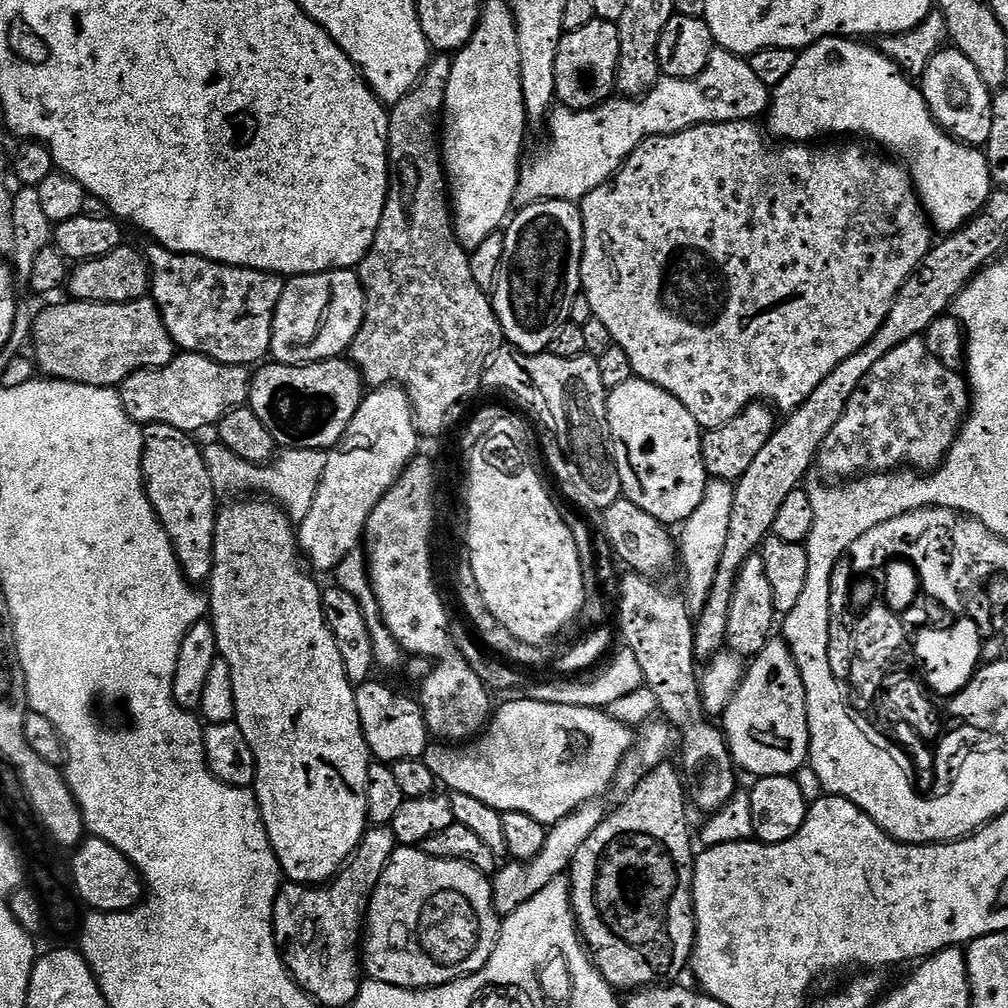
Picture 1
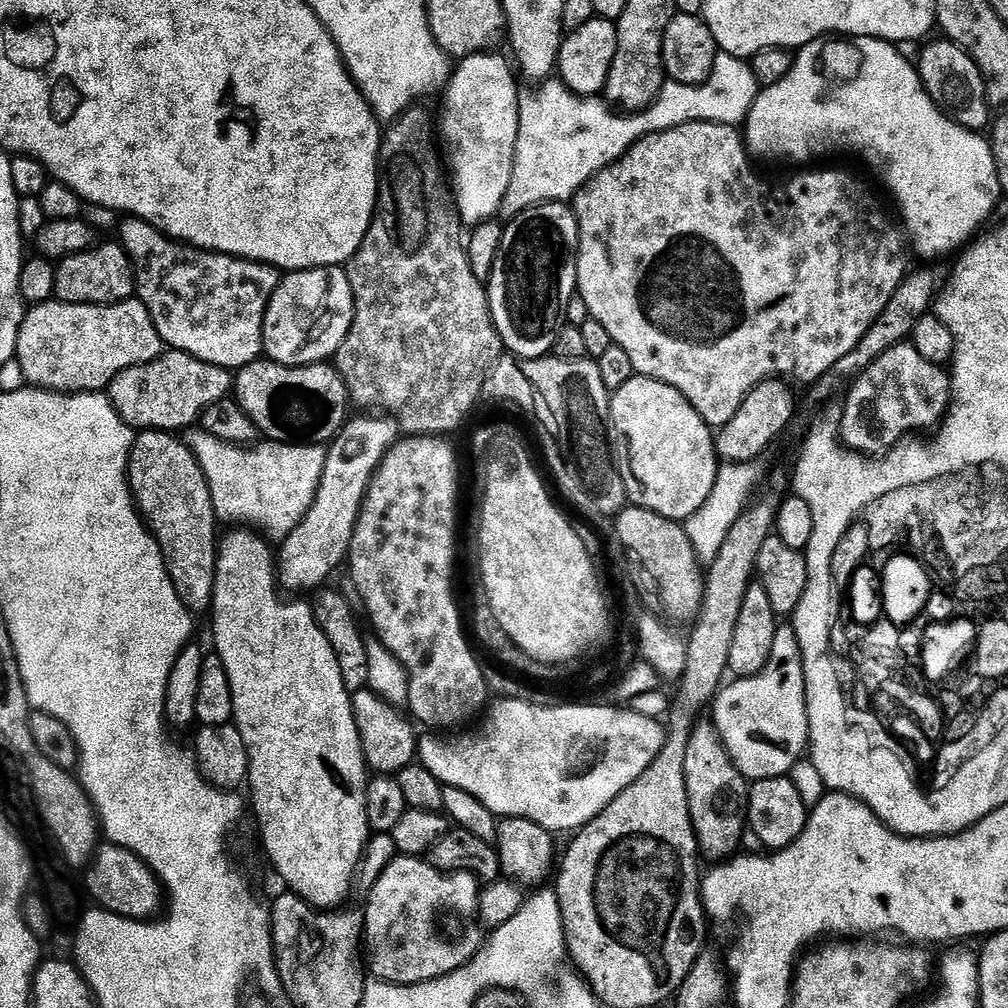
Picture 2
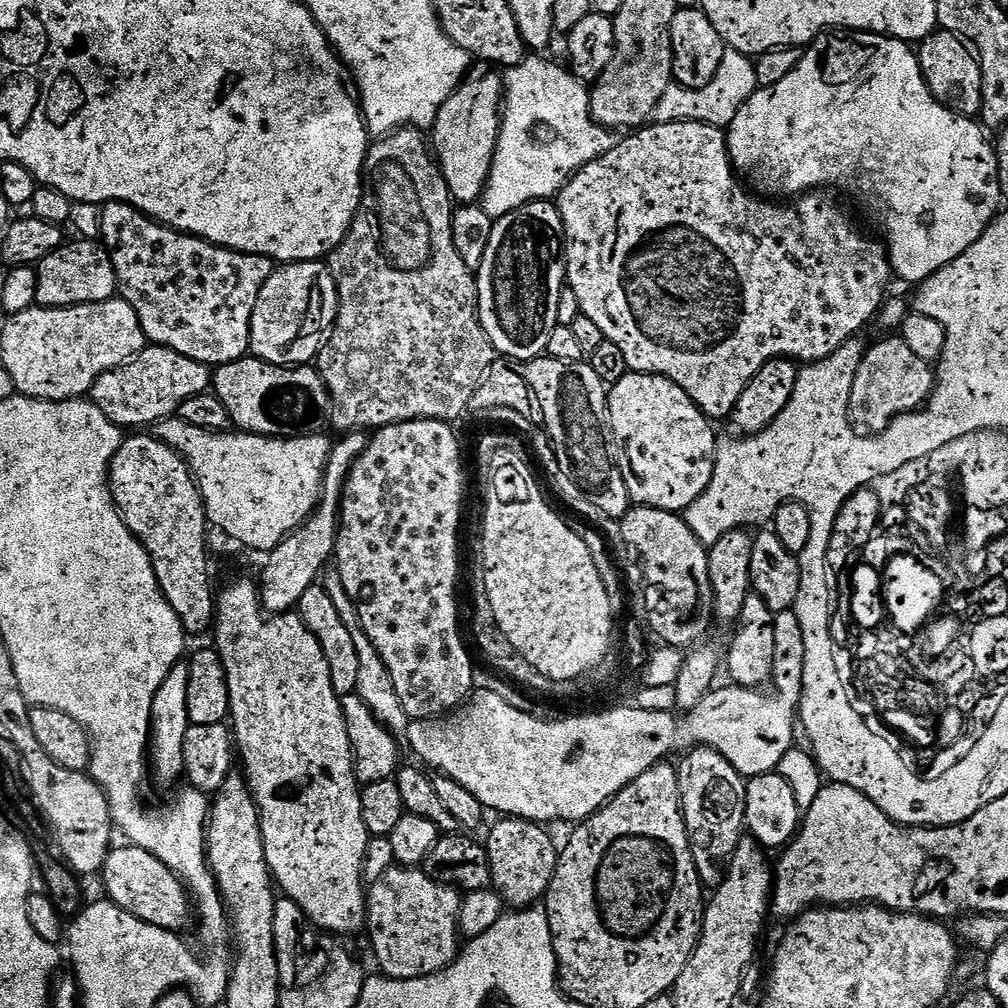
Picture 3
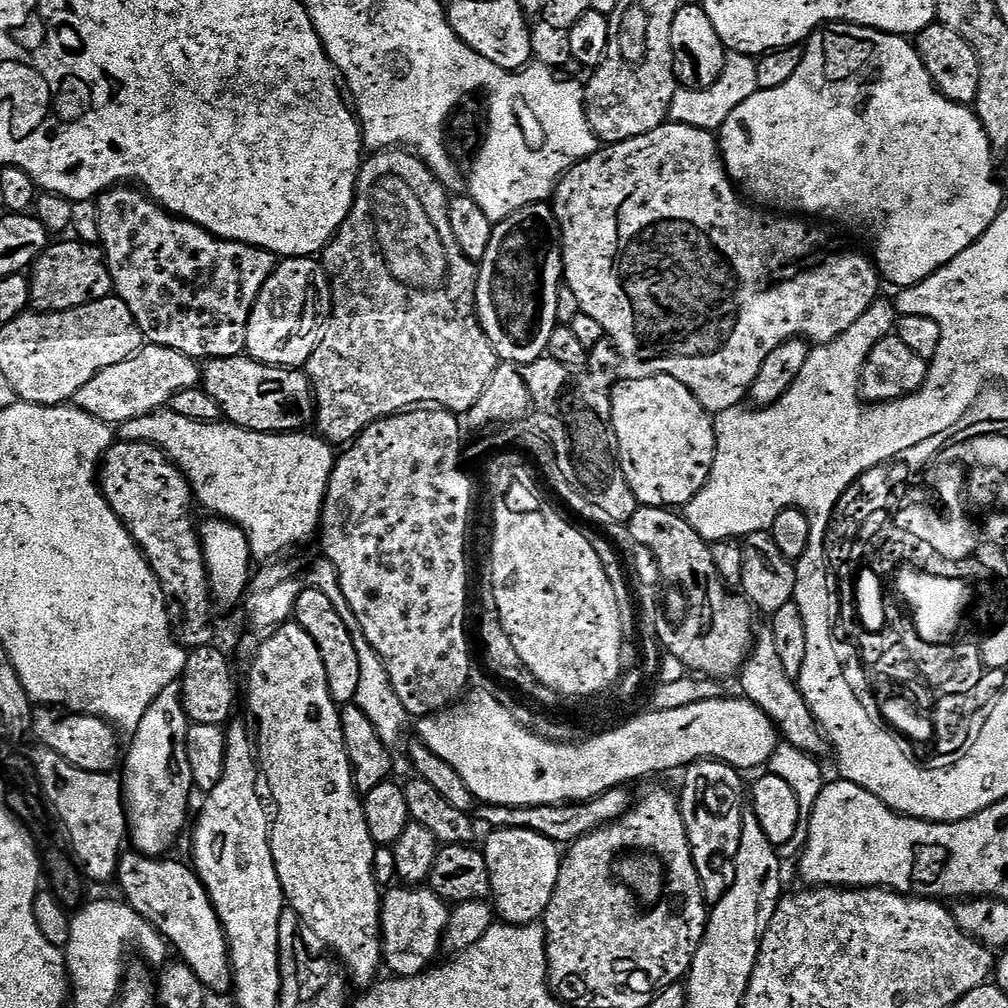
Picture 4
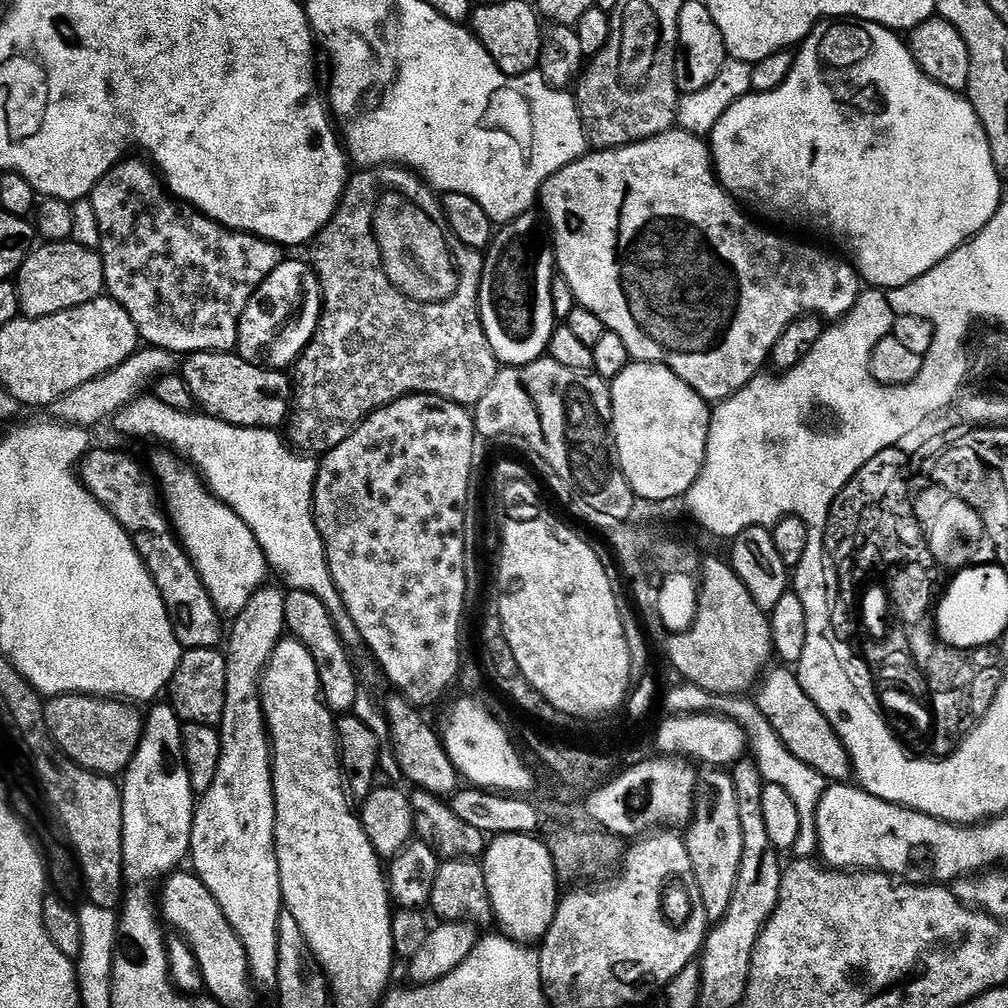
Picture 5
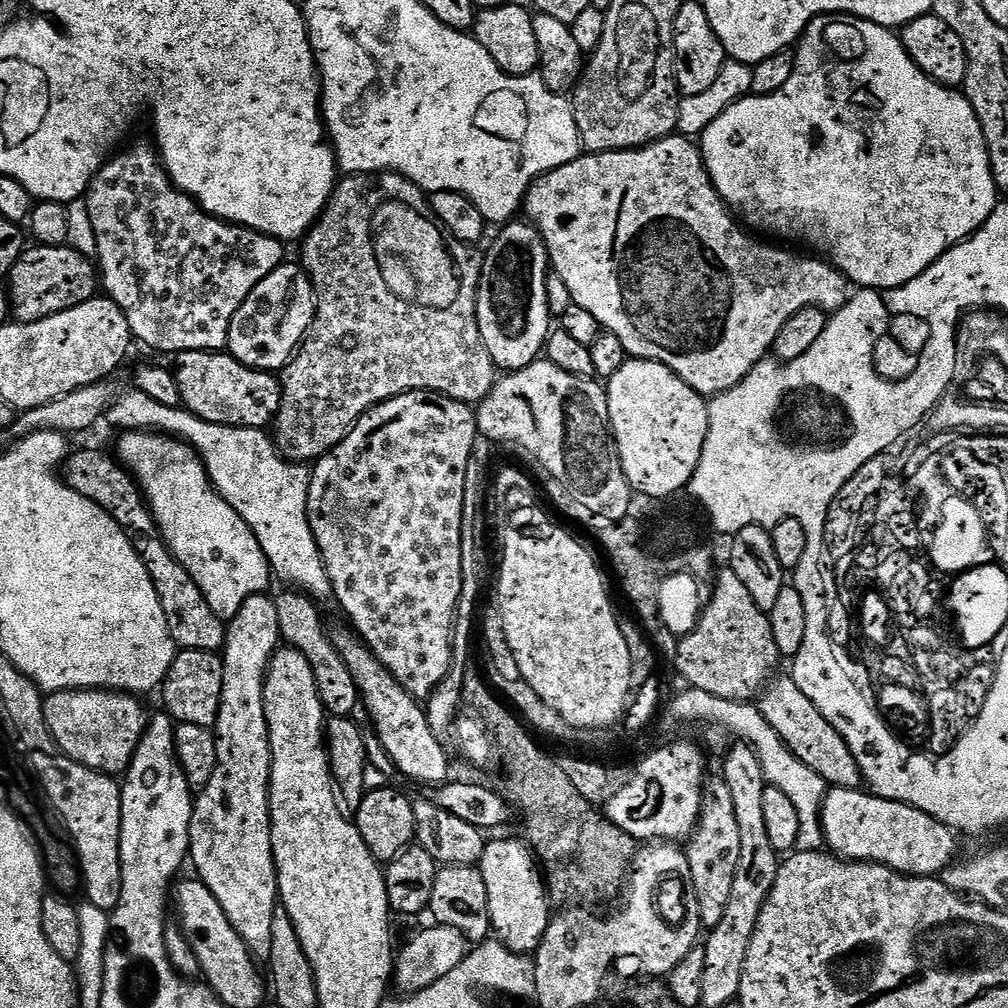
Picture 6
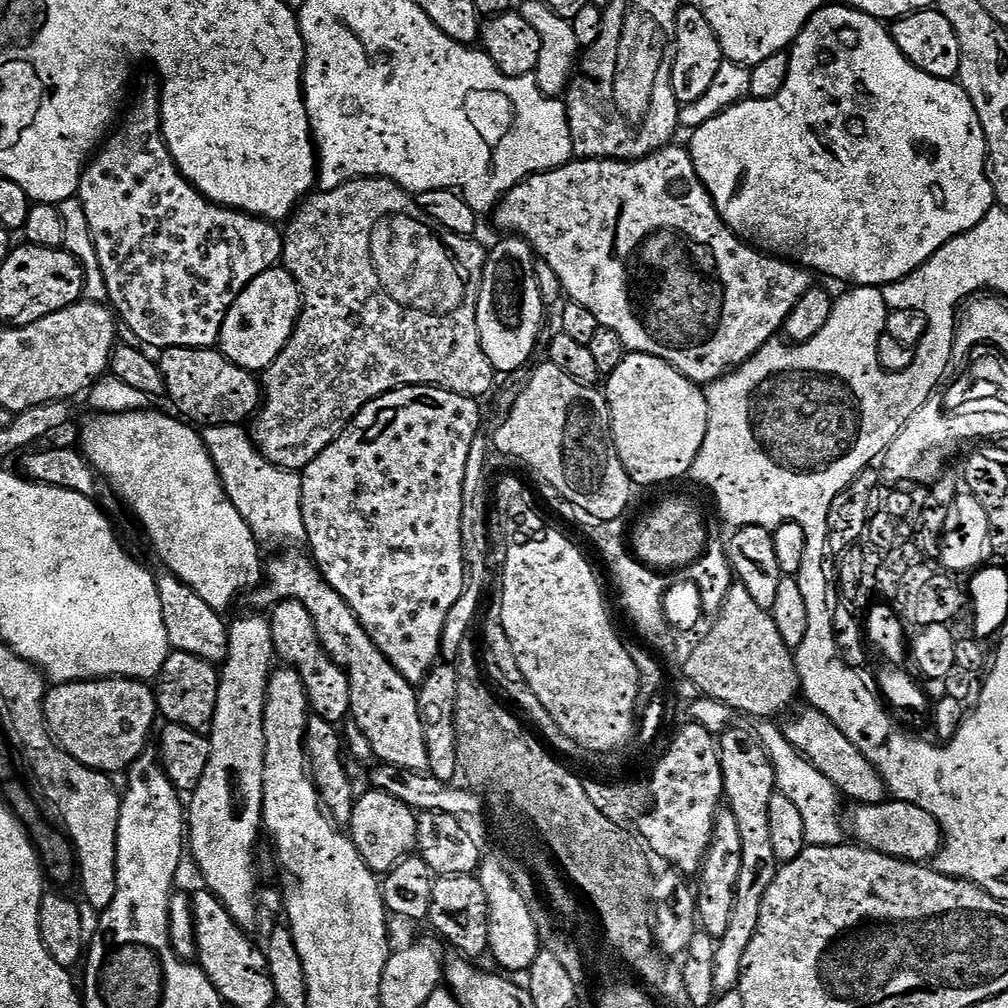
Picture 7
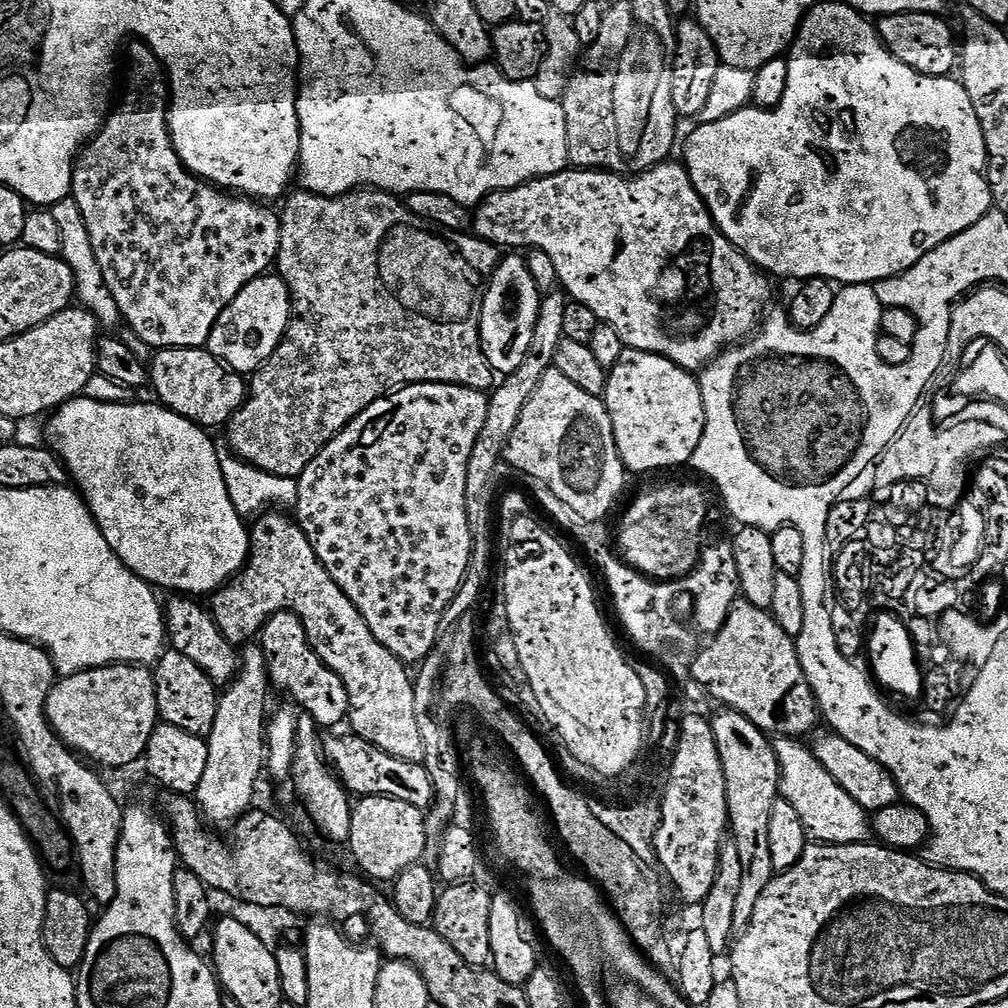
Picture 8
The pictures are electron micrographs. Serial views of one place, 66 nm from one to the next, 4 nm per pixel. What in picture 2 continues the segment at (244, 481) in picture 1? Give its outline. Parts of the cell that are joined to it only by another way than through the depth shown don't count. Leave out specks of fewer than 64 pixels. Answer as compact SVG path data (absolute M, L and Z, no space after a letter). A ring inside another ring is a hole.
M202 430L185 431L182 439L198 458L202 474L206 474L217 521L263 530L276 542L284 541L298 522L306 518L316 497L322 470L326 470L328 449L322 444L257 442L241 446L222 442L222 438L214 438L214 434Z

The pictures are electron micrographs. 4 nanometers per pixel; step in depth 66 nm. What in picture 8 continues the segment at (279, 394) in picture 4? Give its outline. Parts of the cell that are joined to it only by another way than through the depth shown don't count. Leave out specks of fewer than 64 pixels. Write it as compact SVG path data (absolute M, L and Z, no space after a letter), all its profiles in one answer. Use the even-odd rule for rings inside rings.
M207 347L159 349L150 360L150 388L156 391L155 399L165 408L205 430L223 429L229 418L248 398L248 384L245 377L235 372L233 368L228 368L213 352L209 352Z

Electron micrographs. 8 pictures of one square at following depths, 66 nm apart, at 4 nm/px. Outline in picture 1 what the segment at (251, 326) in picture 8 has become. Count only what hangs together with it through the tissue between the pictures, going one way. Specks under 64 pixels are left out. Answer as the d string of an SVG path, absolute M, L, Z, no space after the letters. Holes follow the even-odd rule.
M334 268L330 272L315 272L309 276L293 276L285 283L282 298L278 298L278 306L274 310L272 323L271 359L278 364L317 364L320 360L334 360L343 357L349 351L364 321L364 287L360 284L360 277L355 271L346 268Z

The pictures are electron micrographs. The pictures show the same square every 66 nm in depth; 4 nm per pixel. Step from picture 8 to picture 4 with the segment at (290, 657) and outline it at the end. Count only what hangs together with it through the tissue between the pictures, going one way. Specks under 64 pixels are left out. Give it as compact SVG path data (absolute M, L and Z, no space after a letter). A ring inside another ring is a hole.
M311 586L301 587L292 614L295 623L300 624L302 630L310 634L310 638L314 638L314 646L318 646L318 654L322 654L322 666L326 666L326 682L334 703L338 706L353 703L358 694L360 681L358 653L354 650L342 618L338 618L334 606L326 599L326 594Z

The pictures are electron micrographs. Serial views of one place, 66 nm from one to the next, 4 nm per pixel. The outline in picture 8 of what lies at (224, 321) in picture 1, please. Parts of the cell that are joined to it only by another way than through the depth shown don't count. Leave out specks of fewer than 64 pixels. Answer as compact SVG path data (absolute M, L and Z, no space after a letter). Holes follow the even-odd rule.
M132 42L127 45L128 69L124 72L124 93L119 93L118 103L109 111L103 128L87 141L86 147L79 153L72 169L72 190L70 196L77 200L78 206L85 218L86 228L93 243L94 254L97 255L98 265L102 268L102 275L110 294L118 304L123 323L137 335L150 349L162 348L203 348L207 345L210 334L226 306L234 302L238 293L260 276L265 275L275 265L278 246L280 245L280 218L271 212L267 203L255 198L233 194L225 189L217 188L206 180L201 180L187 166L183 164L176 153L172 135L168 129L170 119L170 85L164 65L154 54L150 45L143 42Z

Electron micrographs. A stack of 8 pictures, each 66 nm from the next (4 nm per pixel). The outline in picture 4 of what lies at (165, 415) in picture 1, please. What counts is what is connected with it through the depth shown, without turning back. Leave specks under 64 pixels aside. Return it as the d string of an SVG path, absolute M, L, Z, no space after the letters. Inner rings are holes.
M145 343L134 355L126 358L126 362L106 366L94 374L94 378L72 396L71 403L103 424L119 426L130 422L130 418L142 418L142 414L161 411L171 405L174 394L197 387L201 380L201 365L191 356L166 346Z

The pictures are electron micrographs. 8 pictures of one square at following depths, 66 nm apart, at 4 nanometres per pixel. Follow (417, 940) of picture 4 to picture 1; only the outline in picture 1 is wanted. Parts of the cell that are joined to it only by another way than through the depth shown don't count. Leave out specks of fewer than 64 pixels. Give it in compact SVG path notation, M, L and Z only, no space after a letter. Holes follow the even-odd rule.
M400 846L396 853L390 858L390 862L384 868L384 873L380 876L378 886L372 891L368 901L368 910L366 913L366 923L362 929L362 968L366 973L367 979L386 982L390 986L399 988L437 988L443 984L454 982L463 976L474 974L490 962L490 954L494 954L494 946L500 937L500 925L502 917L496 911L492 901L492 882L487 876L483 876L474 866L470 866L461 860L451 860L450 858L434 858L426 854L423 847L420 846Z

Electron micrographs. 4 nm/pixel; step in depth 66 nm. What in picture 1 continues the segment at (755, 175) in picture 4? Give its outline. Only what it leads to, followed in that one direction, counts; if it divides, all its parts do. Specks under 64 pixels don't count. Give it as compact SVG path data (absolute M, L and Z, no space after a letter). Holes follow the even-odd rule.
M828 36L824 40L820 40L817 44L812 44L809 48L803 49L796 57L794 70L790 70L790 74L786 74L786 78L782 78L782 82L779 86L771 89L770 103L766 113L766 121L768 120L768 128L766 127L767 135L769 137L777 136L780 142L816 142L812 140L818 139L819 136L828 136L831 132L849 132L849 134L852 135L849 137L864 138L860 136L869 136L870 139L877 140L880 144L885 144L885 146L889 148L887 151L891 153L893 157L899 158L906 165L908 174L912 177L912 186L916 189L917 196L920 197L920 206L927 212L931 227L935 229L937 233L944 232L940 234L954 233L959 230L959 228L964 227L973 216L977 216L977 214L984 209L984 203L992 197L994 185L992 175L990 174L988 159L979 147L970 144L960 144L954 137L948 135L930 114L924 93L920 91L919 87L909 79L905 72L903 72L889 56L885 56L884 53L880 51L879 47L872 45L871 48L868 44L871 43L861 42L856 38Z

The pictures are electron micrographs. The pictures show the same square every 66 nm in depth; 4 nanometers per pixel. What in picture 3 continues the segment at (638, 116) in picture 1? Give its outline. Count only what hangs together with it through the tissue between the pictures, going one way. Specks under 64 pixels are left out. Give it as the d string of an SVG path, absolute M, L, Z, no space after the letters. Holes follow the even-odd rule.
M728 50L725 51L722 66L718 66L718 74L714 74L714 82L710 82L710 86L683 88L681 84L675 82L669 84L666 94L662 94L662 98L654 110L652 120L658 124L689 120L727 129L728 125L734 122L734 114L738 114L738 110L742 110L745 102L756 93L757 87L756 65L753 57ZM529 55L516 68L507 69L504 81L504 102L500 121L500 138L496 153L492 156L492 169L488 175L488 185L484 188L482 206L486 214L499 218L526 206L532 200L552 200L559 197L569 176L573 176L582 166L602 158L618 143L615 131L603 128L592 117L588 109L589 89L585 81L573 76L567 67L559 68L548 60L539 60L539 55Z

